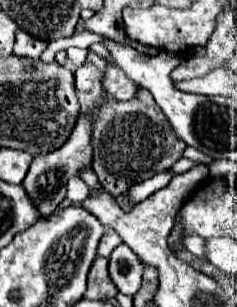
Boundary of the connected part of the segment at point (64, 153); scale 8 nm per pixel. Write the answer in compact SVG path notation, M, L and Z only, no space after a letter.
M82 114L64 146L60 146L54 152L48 154L38 154L32 160L32 166L24 178L24 188L32 202L38 206L42 216L50 216L52 212L58 210L60 202L66 198L66 182L72 176L80 174L80 168L90 168L92 166L92 116Z

